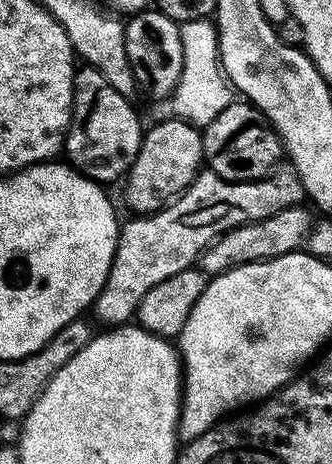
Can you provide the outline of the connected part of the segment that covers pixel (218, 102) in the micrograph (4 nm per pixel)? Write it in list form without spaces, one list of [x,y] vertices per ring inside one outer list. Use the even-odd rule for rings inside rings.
[[[210,20],[185,21],[179,25],[183,66],[173,94],[175,109],[180,118],[200,127],[207,125],[233,100],[233,86],[219,63],[219,34]]]

